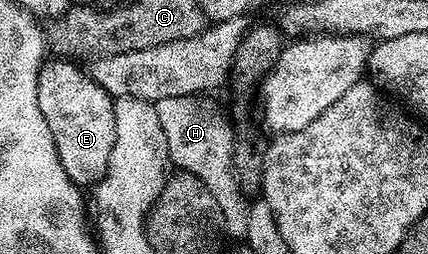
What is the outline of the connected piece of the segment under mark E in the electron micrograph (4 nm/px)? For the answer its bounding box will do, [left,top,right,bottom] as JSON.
[38,57,114,189]

